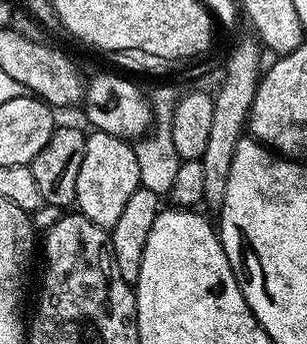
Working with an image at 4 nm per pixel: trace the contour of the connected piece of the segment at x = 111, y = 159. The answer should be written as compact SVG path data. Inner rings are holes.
M89 131L86 135L86 150L82 154L82 166L78 170L75 207L80 215L90 218L94 226L111 230L126 207L130 194L139 188L140 171L135 147L114 134Z

